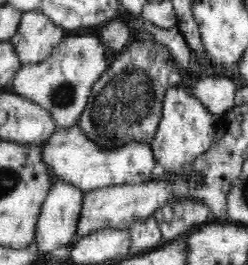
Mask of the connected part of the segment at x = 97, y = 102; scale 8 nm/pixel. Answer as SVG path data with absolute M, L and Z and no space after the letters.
M138 24L134 26L133 42L127 44L127 50L123 48L123 52L111 56L112 61L104 70L104 75L93 84L93 94L89 96L78 122L85 136L107 151L124 147L124 144L129 142L141 143L145 138L145 132L155 132L161 118L162 100L165 98L166 90L170 86L182 84L186 72L175 66L169 48L155 42L154 36L145 32Z

